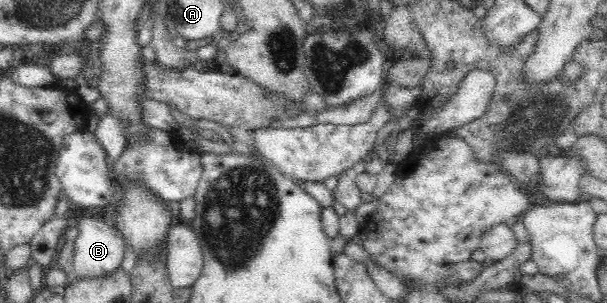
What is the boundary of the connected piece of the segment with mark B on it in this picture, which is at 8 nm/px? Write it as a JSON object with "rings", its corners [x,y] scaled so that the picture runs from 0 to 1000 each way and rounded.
{"rings":[[[130,696],[127,733],[127,782],[119,815],[119,861],[122,878],[122,911],[138,921],[138,914],[165,914],[165,908],[178,908],[185,901],[185,888],[199,881],[198,868],[204,848],[206,789],[201,769],[176,719],[168,729],[143,713]]]}

